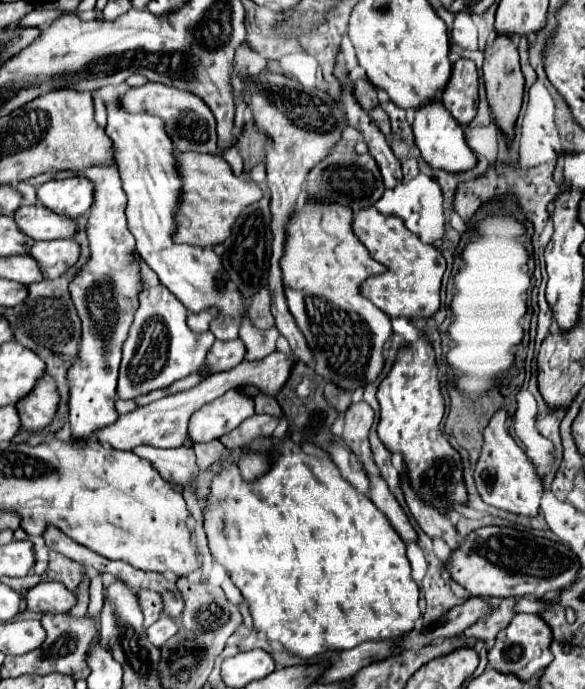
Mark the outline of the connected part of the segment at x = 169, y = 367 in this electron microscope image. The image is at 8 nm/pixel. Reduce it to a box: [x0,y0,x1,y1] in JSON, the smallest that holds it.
[117,262,213,400]

